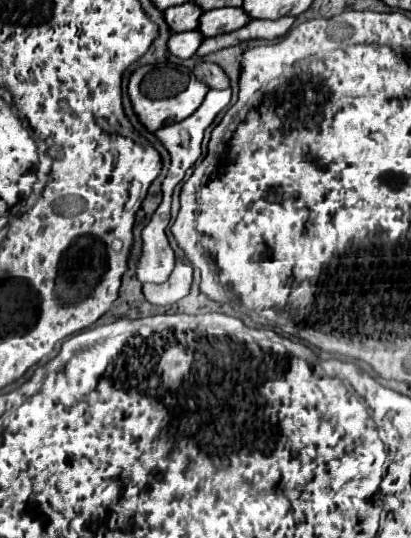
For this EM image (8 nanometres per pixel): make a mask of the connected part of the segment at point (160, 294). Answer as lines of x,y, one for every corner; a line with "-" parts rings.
176,263
172,275
164,283
144,283
142,293
152,305
172,305
188,295
192,285
192,265

